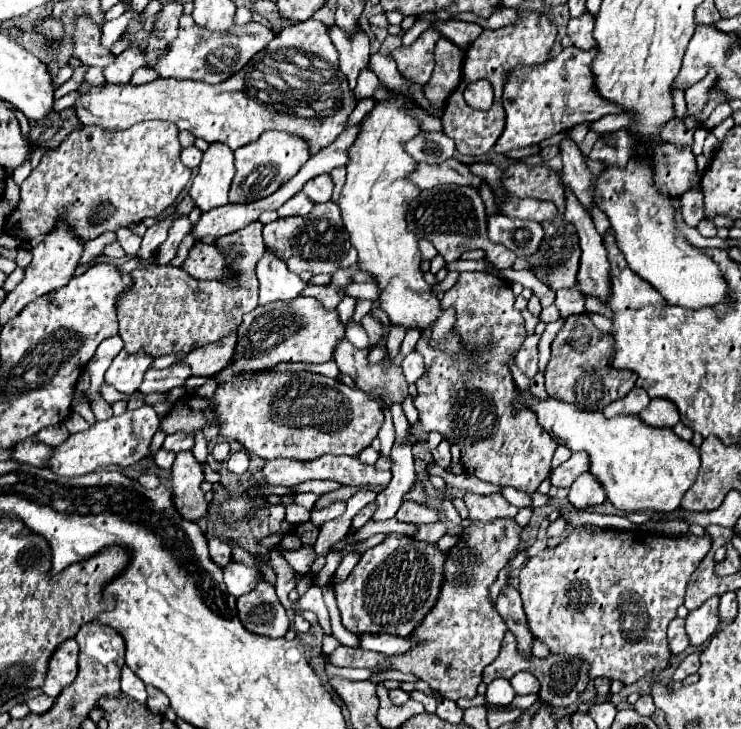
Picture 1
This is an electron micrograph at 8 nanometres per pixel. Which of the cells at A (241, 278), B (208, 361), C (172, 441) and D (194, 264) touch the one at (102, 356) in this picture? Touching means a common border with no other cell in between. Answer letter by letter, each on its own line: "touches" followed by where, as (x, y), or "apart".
A: touches (122, 340)
B: apart
C: apart
D: apart

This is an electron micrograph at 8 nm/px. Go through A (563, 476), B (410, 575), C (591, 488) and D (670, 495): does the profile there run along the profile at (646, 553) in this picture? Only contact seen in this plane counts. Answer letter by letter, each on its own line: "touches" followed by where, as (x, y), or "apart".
A: apart
B: apart
C: apart
D: apart

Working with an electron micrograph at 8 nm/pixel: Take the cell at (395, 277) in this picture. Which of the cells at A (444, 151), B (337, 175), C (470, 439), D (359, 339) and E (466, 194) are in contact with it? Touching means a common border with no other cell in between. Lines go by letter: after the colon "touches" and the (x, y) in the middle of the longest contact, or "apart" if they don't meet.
A: touches (406, 151)
B: touches (344, 185)
C: touches (452, 330)
D: apart
E: touches (405, 218)

